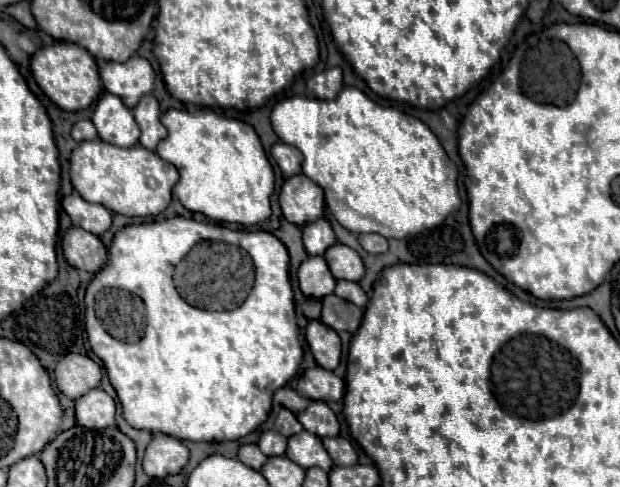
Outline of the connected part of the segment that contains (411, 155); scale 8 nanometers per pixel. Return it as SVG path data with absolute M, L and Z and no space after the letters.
M345 86L333 100L291 96L275 104L271 126L281 142L301 150L303 174L325 190L325 202L333 216L351 232L375 232L385 238L415 236L439 226L461 204L457 194L457 166L445 154L429 126L397 108L379 106L357 88Z

